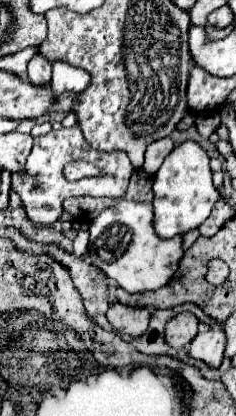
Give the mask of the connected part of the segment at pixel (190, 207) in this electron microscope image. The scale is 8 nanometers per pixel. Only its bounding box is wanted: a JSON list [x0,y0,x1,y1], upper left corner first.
[154,142,220,240]

